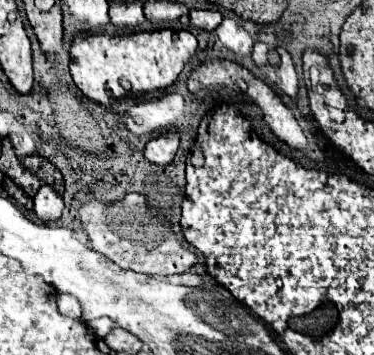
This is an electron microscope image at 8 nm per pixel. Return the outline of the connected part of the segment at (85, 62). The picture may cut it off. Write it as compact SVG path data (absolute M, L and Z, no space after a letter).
M161 29L161 31L141 31L133 35L85 35L77 33L73 37L69 55L69 71L75 85L95 103L111 105L127 91L151 93L173 85L183 71L185 63L197 49L197 39L185 29Z

